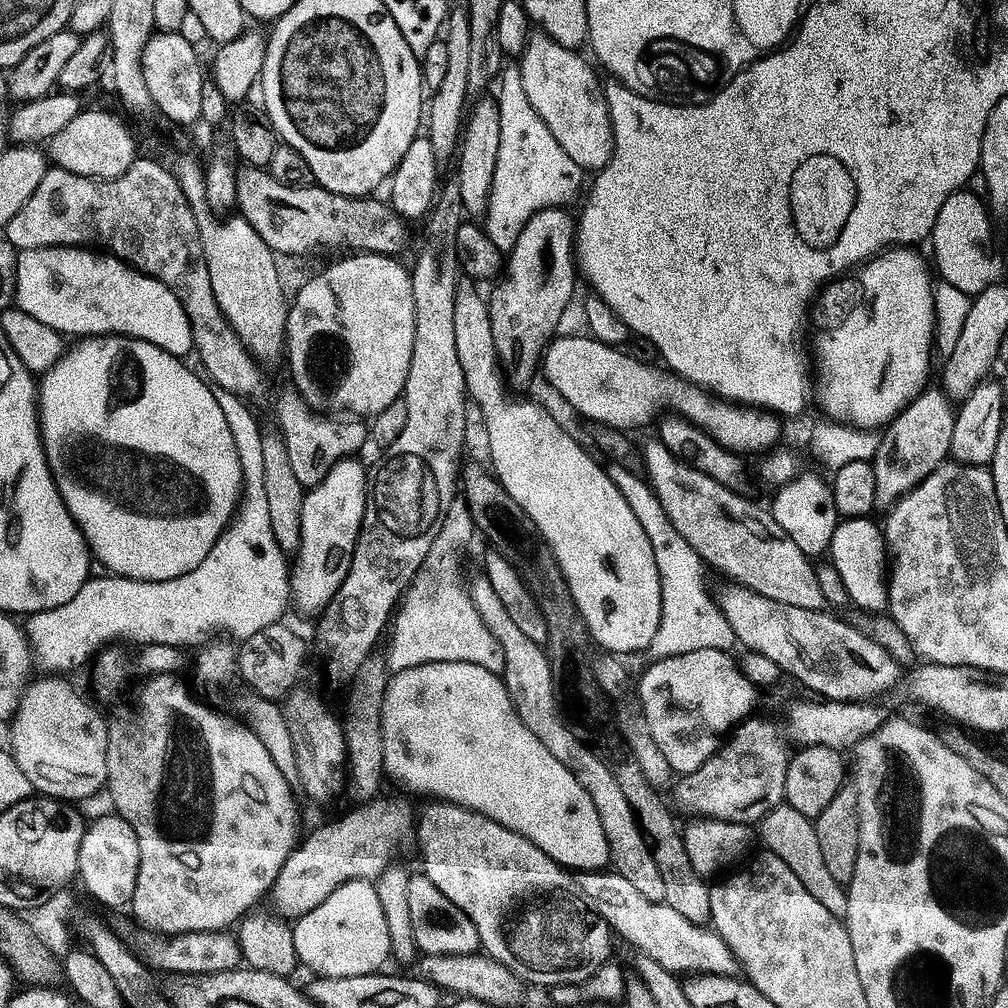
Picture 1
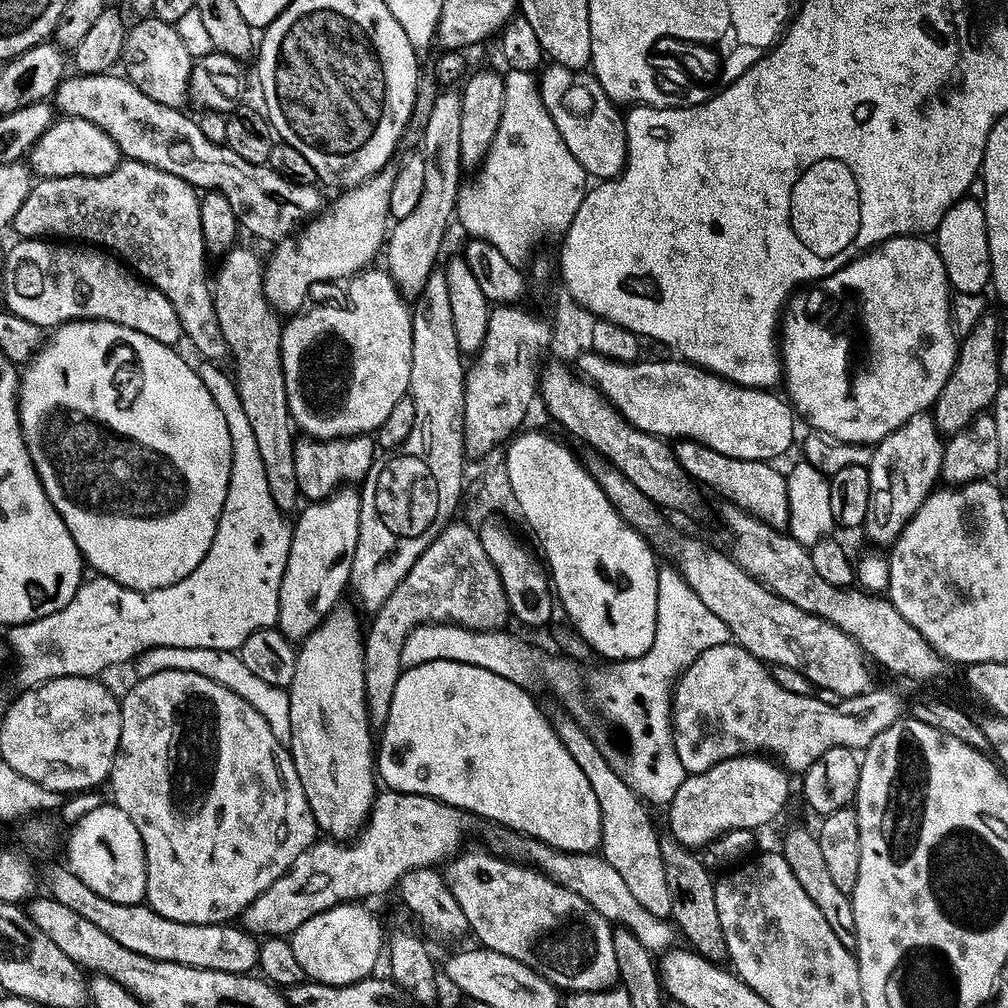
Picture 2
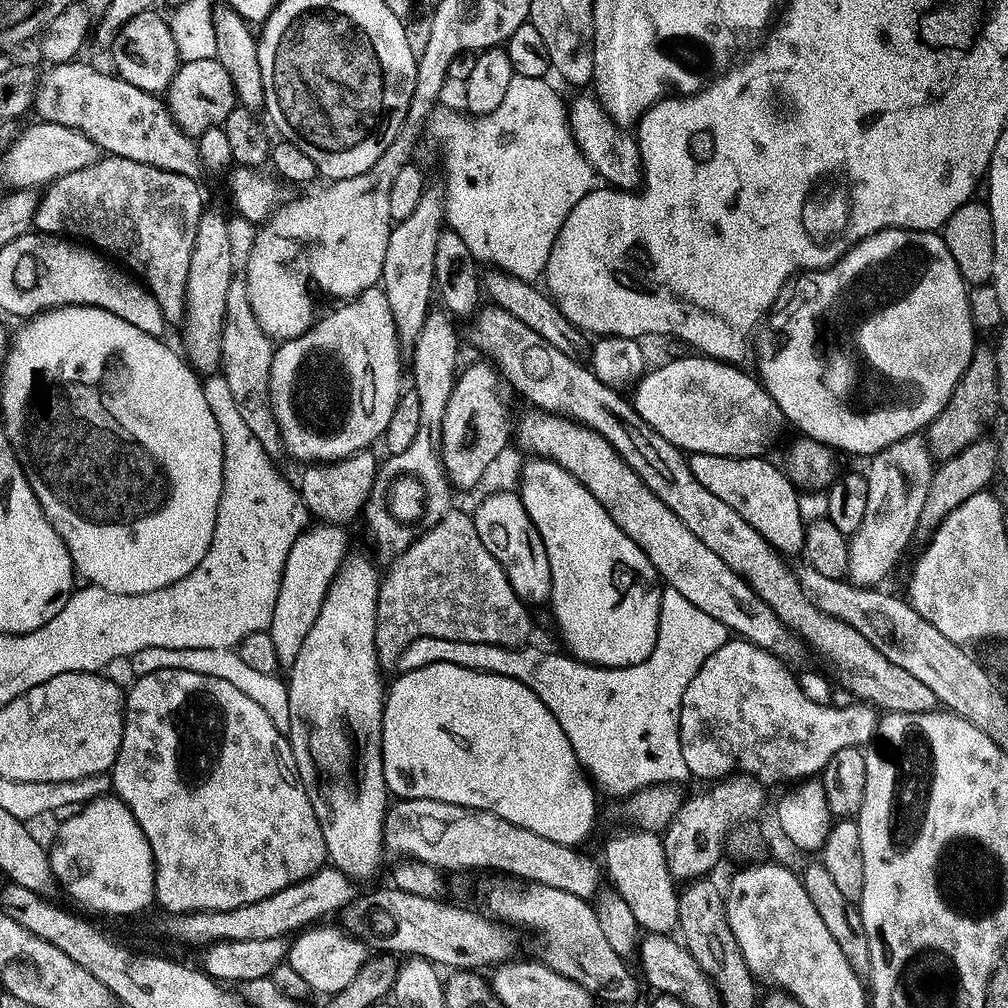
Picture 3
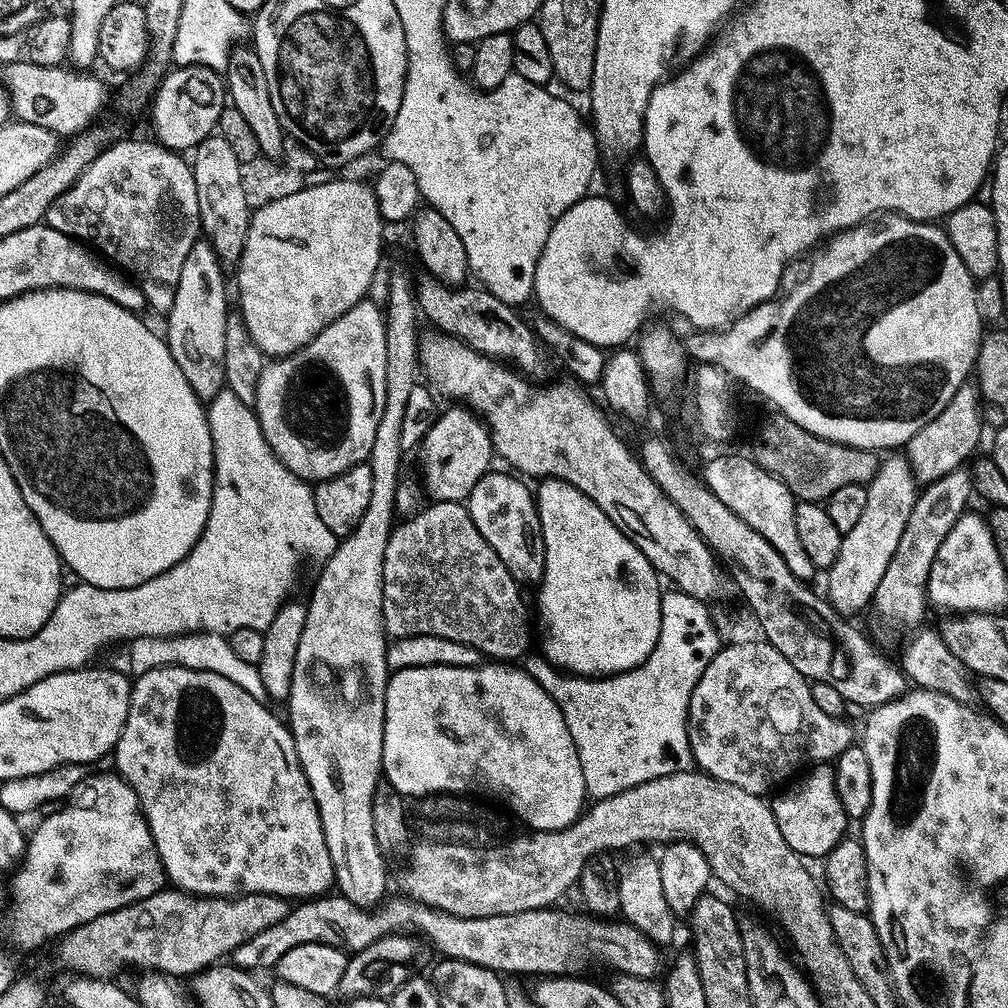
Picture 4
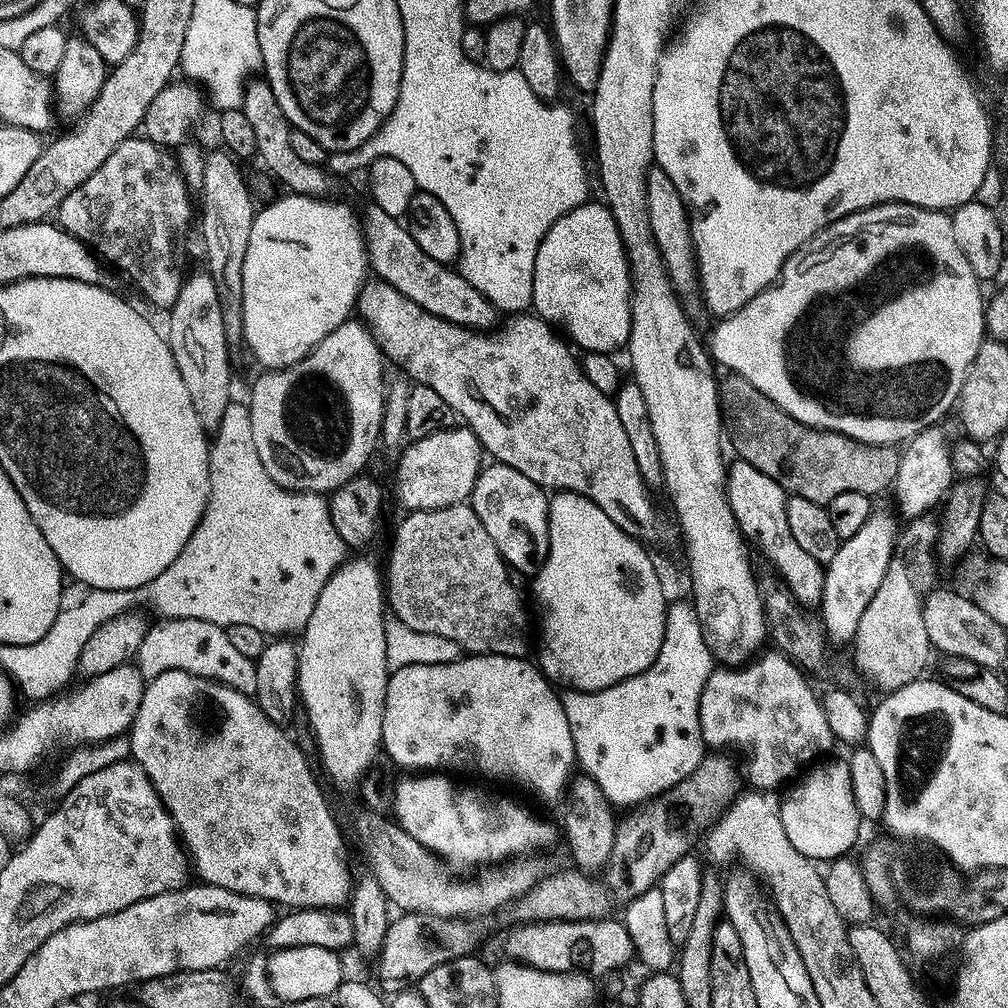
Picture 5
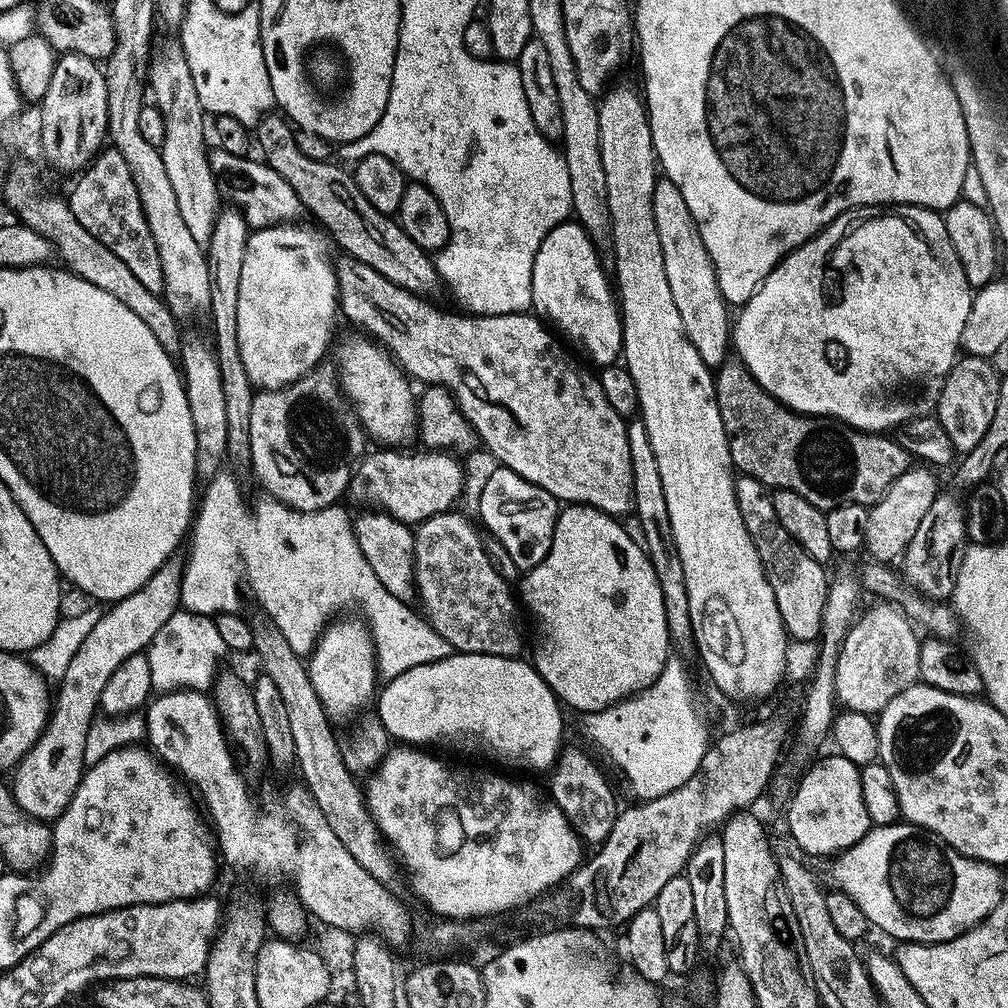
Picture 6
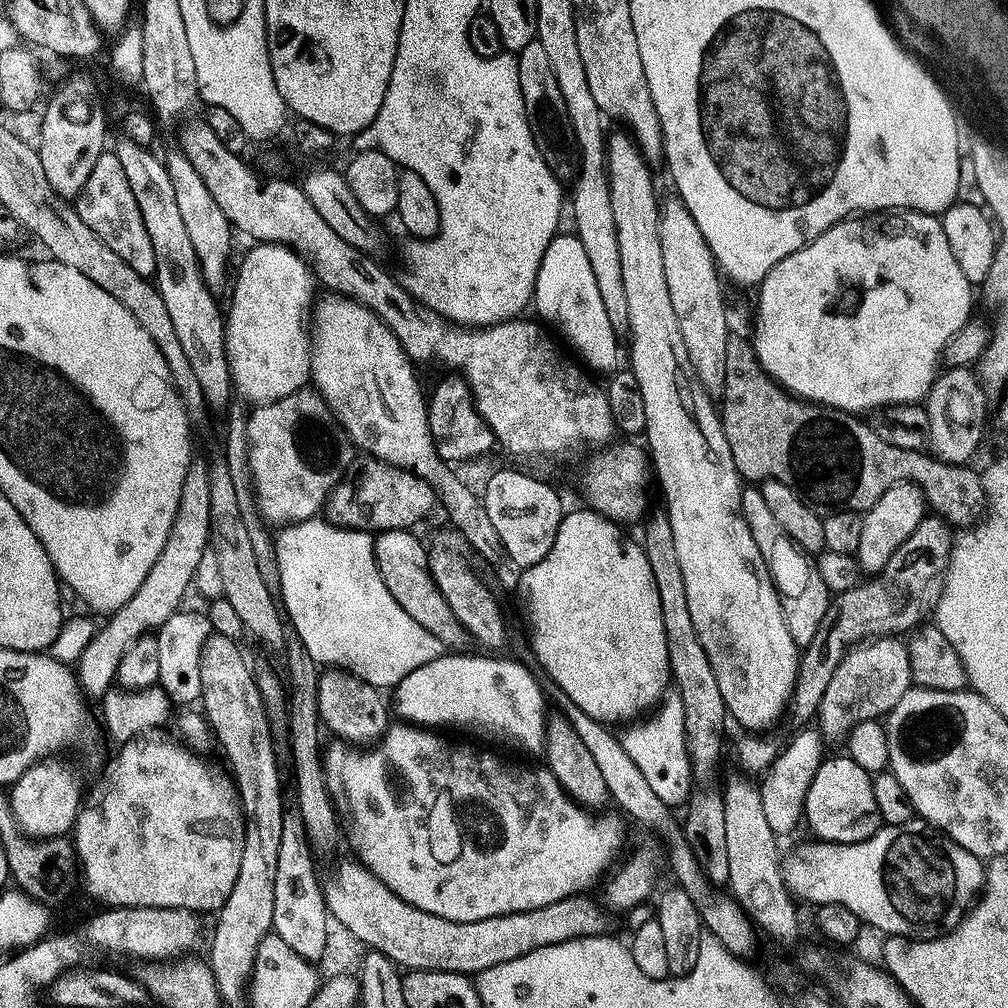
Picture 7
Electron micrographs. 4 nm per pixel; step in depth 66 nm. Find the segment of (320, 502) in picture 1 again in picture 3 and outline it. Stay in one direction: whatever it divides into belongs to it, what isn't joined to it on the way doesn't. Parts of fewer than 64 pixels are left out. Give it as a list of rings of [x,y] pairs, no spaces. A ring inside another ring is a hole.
[[[316,522],[313,528],[305,527],[290,546],[290,554],[282,570],[278,598],[274,602],[274,614],[266,629],[270,642],[274,642],[276,662],[281,669],[294,666],[294,658],[298,658],[298,650],[302,650],[302,641],[306,639],[306,634],[310,634],[314,618],[318,618],[326,590],[349,551],[348,536],[344,531],[338,524]]]

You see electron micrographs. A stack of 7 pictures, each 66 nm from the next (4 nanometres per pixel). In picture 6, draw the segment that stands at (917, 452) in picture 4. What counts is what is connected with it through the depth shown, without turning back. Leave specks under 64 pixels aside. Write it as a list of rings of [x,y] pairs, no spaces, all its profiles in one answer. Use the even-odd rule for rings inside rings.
[[[910,466],[898,477],[896,481],[886,490],[884,497],[876,504],[871,505],[866,522],[866,538],[864,545],[871,559],[876,562],[899,561],[907,548],[907,544],[914,537],[914,532],[921,525],[926,510],[933,505],[938,493],[936,476],[931,467]]]

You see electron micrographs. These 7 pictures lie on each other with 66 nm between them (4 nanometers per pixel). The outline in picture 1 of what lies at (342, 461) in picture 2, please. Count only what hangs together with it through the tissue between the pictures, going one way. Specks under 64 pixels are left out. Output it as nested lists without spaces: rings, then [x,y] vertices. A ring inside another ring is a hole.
[[[288,386],[276,396],[276,424],[284,439],[290,467],[294,469],[294,478],[298,478],[306,490],[313,488],[326,475],[330,466],[342,459],[355,457],[356,451],[368,440],[367,423],[348,414],[321,414]]]

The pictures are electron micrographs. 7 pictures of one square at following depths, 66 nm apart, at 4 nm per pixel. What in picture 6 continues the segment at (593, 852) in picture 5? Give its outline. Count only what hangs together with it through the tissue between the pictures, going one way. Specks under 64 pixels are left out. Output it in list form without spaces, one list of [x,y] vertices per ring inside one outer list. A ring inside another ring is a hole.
[[[561,747],[560,755],[550,769],[552,792],[550,798],[566,814],[570,826],[585,845],[599,846],[610,834],[618,815],[616,792],[604,772],[580,748]]]

